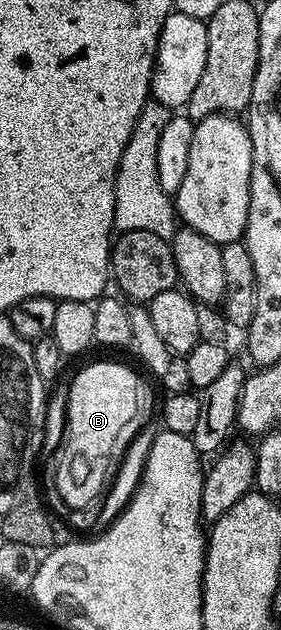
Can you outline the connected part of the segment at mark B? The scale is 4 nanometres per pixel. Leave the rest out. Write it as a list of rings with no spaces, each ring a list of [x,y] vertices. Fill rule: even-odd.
[[[91,363],[72,377],[67,391],[67,432],[55,459],[56,487],[72,512],[90,508],[92,501],[104,494],[109,483],[107,470],[113,467],[110,454],[120,428],[136,412],[136,388],[140,380],[134,369],[123,363]]]

